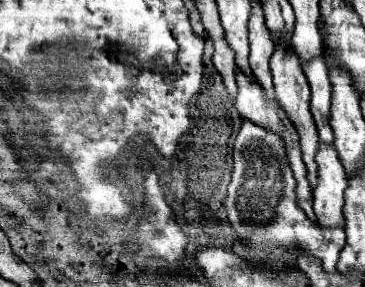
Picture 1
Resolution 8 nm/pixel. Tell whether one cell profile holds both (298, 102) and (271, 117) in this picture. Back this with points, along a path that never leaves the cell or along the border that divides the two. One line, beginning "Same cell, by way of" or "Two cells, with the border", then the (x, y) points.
Two cells, with the border (275, 101), (277, 102), (277, 107), (280, 107), (281, 111), (285, 114), (285, 119), (288, 119), (289, 123), (292, 123), (296, 129), (300, 147)

